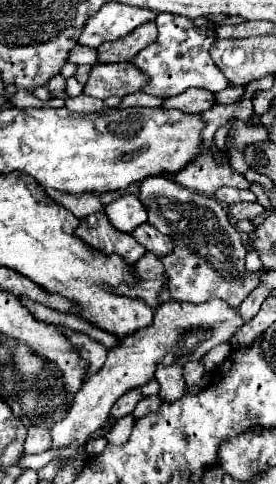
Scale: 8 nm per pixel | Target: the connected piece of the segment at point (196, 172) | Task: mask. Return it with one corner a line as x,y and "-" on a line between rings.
203,147
203,153
183,171
175,173
173,179
179,185
189,187
191,191
199,191
201,195
207,195
207,197
213,197
215,191
221,187
233,187
233,189
251,187
251,181
235,173
229,165
217,165
205,147

